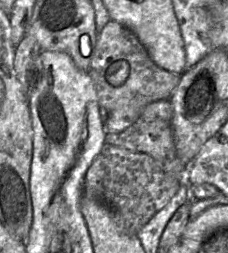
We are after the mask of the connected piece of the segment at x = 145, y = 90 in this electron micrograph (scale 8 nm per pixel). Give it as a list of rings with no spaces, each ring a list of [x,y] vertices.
[[[110,20],[98,34],[96,52],[88,74],[94,83],[99,106],[108,112],[125,105],[134,97],[145,97],[150,102],[169,100],[181,80],[181,75],[157,66],[138,37],[114,20]]]

